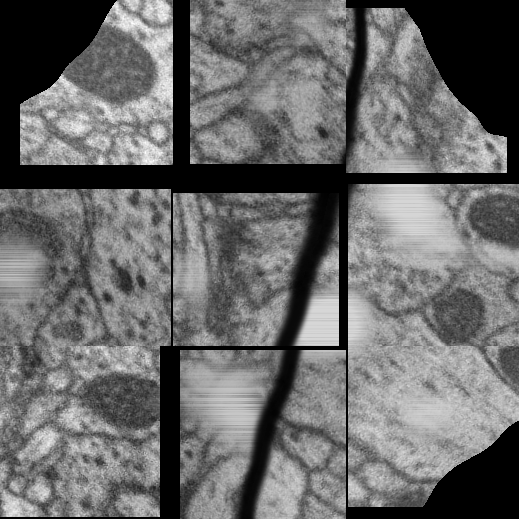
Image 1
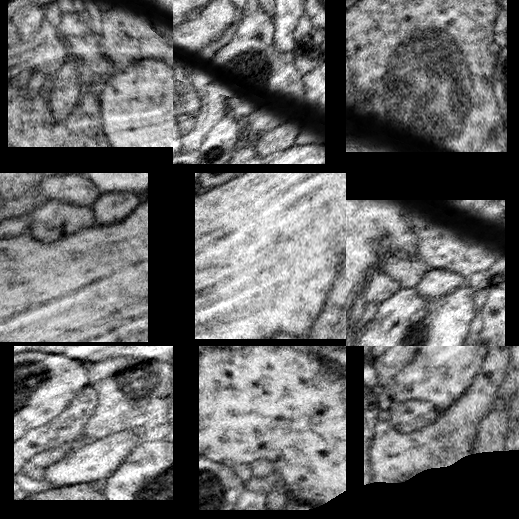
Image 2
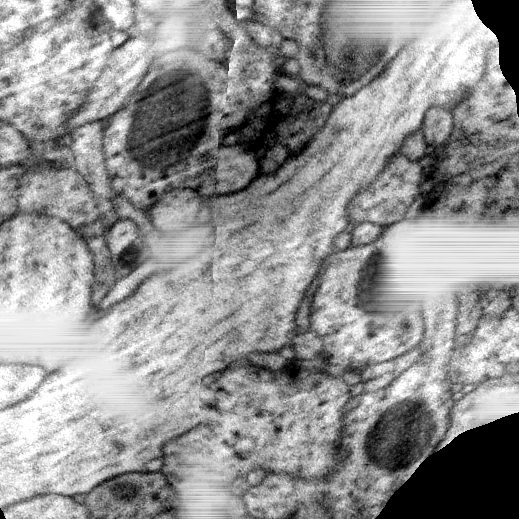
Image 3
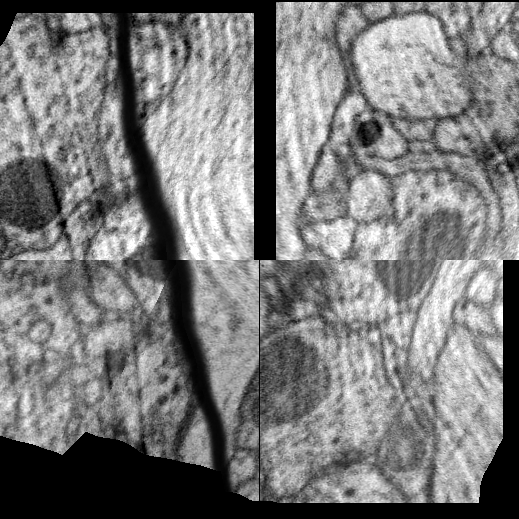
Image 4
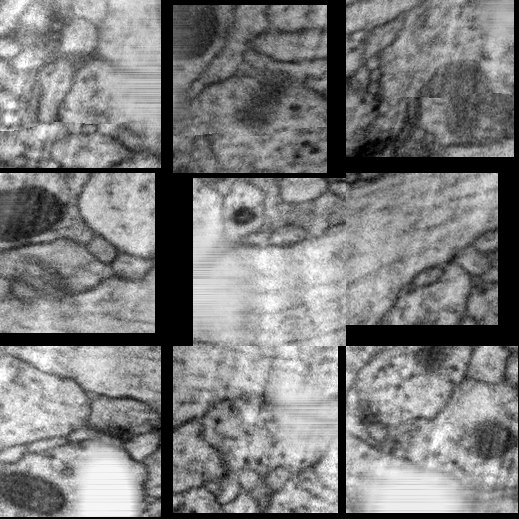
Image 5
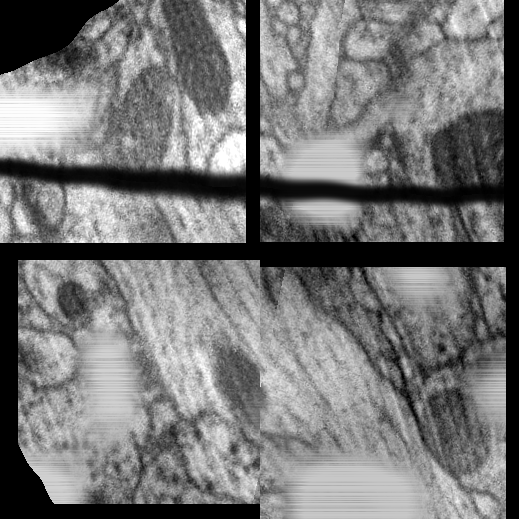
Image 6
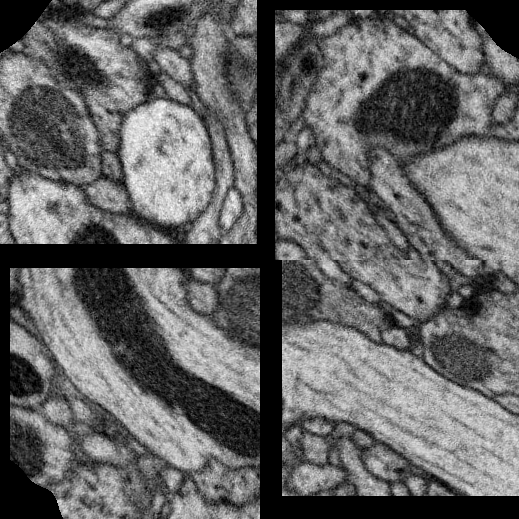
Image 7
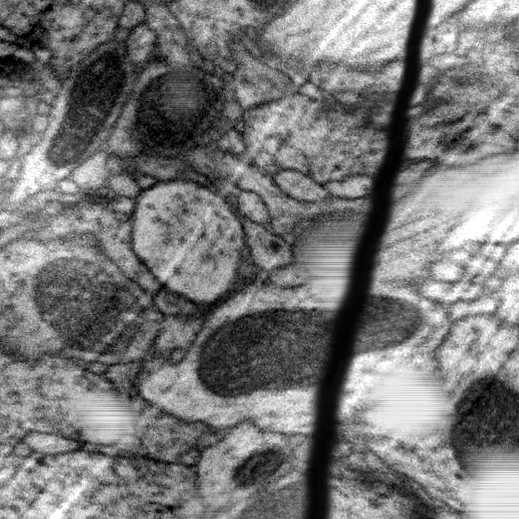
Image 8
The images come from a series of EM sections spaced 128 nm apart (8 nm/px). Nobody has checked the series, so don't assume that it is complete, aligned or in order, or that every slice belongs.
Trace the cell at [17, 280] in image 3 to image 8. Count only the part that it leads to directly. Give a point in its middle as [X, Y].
[192, 237]

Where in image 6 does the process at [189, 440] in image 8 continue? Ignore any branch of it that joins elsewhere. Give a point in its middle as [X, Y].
[44, 197]

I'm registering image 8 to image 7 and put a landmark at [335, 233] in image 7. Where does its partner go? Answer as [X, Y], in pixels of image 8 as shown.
[307, 136]

